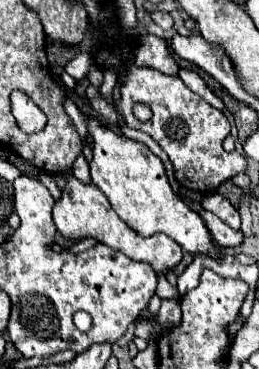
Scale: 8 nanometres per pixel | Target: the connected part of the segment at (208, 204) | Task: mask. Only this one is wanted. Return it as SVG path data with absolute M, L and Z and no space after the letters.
M217 192L217 194L207 194L207 196L203 198L201 206L203 206L205 210L213 212L215 216L219 216L219 218L221 218L227 226L231 226L233 230L239 230L239 226L241 226L239 212L237 212L237 210L231 206L231 202L229 202L225 196L221 196L219 192Z

